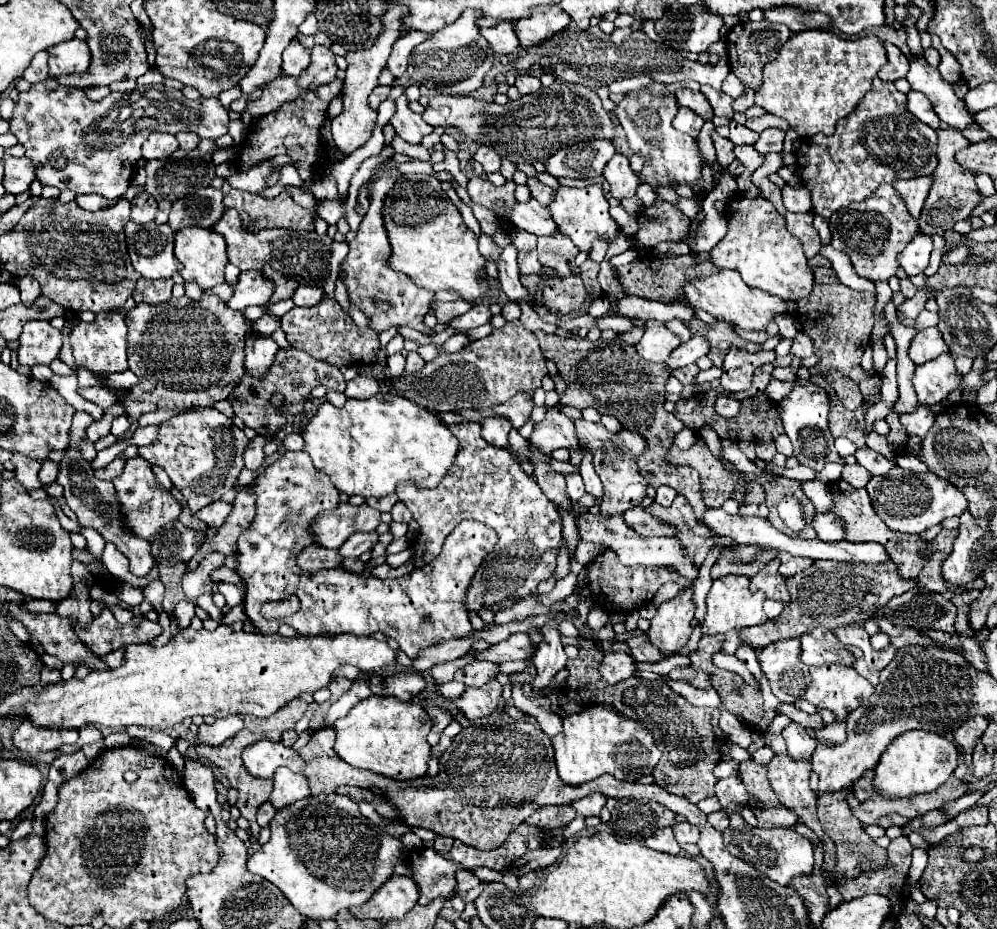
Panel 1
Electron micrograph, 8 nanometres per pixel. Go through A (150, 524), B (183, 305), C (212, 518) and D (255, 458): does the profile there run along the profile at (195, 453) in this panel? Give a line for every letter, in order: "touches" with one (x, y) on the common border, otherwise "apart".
A: touches (146, 459)
B: touches (204, 406)
C: touches (207, 504)
D: touches (243, 453)

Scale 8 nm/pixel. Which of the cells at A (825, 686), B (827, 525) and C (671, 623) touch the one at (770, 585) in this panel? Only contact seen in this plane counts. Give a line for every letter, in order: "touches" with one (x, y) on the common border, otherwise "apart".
A: apart
B: apart
C: apart

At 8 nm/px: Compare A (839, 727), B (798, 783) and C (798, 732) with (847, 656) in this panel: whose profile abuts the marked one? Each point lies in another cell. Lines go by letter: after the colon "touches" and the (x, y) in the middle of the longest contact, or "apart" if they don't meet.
A: apart
B: apart
C: apart

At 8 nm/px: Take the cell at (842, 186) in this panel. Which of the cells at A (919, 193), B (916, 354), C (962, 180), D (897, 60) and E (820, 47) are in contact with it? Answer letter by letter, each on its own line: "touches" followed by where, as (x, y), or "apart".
A: touches (912, 177)
B: apart
C: touches (936, 151)
D: touches (884, 80)
E: touches (844, 116)

